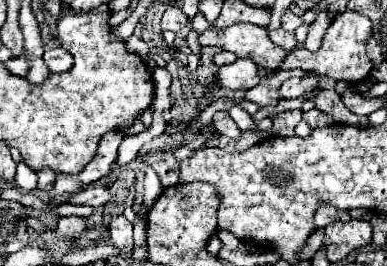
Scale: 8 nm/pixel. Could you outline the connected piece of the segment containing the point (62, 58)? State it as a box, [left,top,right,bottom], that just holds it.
[44,48,72,72]

